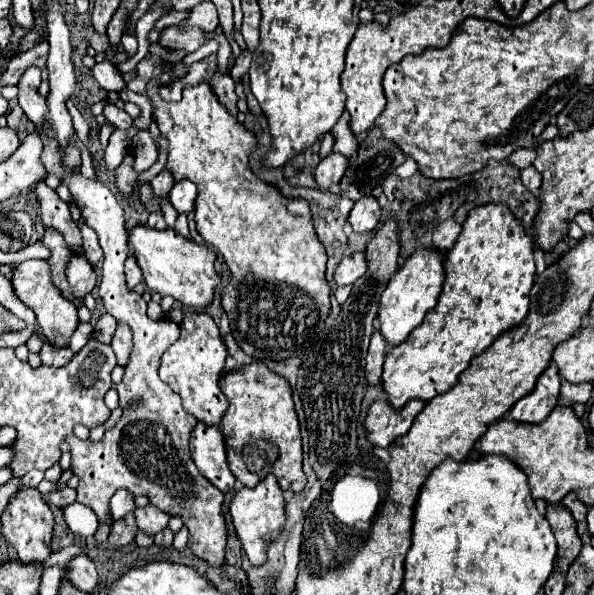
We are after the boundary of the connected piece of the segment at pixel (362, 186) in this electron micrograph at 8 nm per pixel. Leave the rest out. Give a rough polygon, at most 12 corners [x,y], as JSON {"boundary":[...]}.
{"boundary":[[378,126],[342,178],[350,200],[368,196],[408,156]]}

